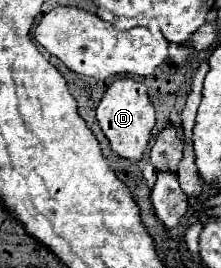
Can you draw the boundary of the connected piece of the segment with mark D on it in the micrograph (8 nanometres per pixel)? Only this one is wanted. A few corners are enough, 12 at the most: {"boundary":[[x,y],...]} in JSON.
{"boundary":[[117,77],[97,105],[111,149],[141,159],[155,107],[141,81]]}

